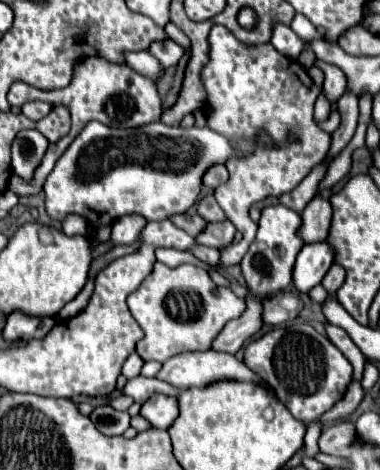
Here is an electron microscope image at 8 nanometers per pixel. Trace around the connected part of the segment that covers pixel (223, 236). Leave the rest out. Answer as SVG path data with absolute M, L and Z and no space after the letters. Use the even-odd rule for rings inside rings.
M224 219L218 223L208 223L204 233L200 233L200 237L196 237L196 243L218 249L222 245L228 245L232 241L234 233L236 233L236 227L232 225L230 219Z

